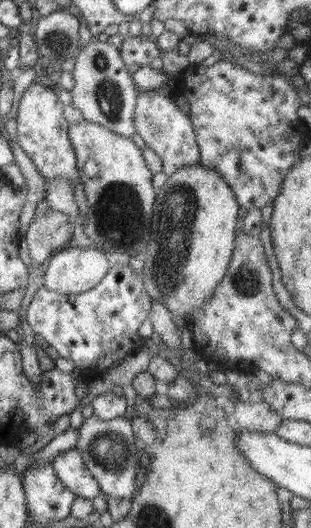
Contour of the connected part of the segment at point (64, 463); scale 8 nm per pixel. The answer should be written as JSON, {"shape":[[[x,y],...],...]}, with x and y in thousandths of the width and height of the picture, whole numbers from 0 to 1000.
{"shape":[[[238,847],[186,858],[164,875],[193,911],[244,939],[302,945],[328,930],[280,888],[264,860]]]}

